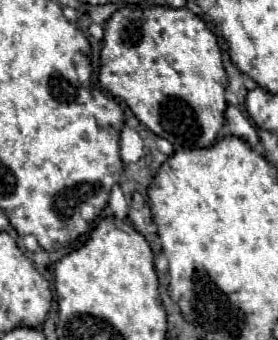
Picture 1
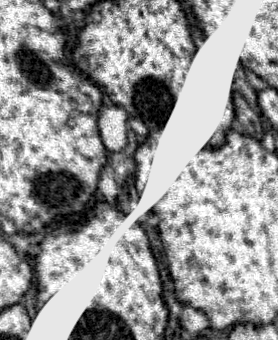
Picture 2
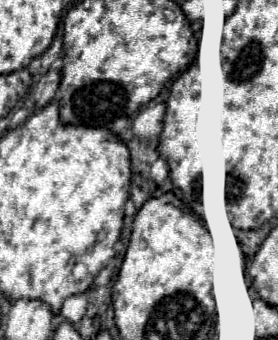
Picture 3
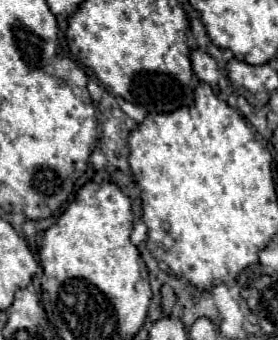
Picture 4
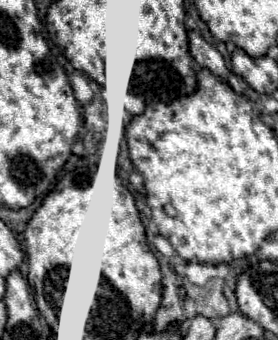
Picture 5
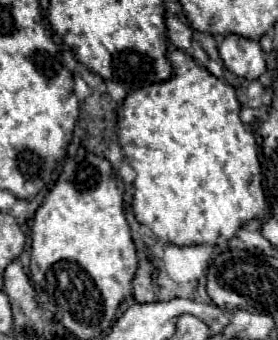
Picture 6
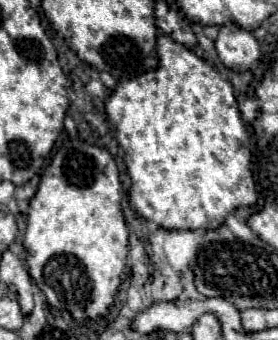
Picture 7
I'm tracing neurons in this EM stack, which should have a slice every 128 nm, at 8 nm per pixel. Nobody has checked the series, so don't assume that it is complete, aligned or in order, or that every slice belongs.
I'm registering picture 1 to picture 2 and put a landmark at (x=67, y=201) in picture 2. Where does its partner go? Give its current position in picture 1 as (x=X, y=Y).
(x=74, y=205)

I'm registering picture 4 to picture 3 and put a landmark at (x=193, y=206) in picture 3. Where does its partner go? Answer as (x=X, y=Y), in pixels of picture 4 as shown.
(x=72, y=205)

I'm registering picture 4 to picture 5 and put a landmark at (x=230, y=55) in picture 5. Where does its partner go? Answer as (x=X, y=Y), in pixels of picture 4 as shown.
(x=222, y=54)

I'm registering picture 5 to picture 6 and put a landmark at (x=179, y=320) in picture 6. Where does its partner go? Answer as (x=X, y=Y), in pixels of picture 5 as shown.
(x=196, y=322)

